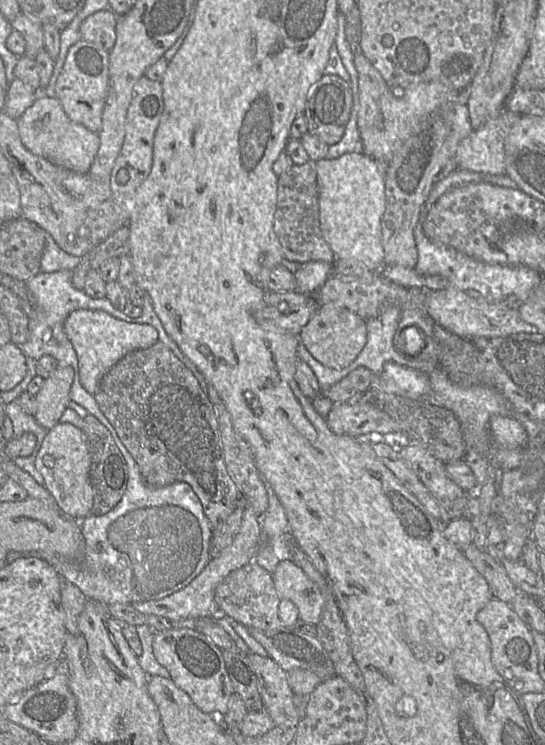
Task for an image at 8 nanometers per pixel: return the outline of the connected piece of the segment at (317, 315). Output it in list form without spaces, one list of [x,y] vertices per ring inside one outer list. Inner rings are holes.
[[[322,304],[301,329],[298,337],[316,360],[339,370],[349,366],[362,351],[367,341],[367,321],[337,304]]]

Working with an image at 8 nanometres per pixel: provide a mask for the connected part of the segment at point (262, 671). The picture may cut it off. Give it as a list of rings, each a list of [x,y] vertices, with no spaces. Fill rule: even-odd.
[[[250,653],[247,659],[257,678],[263,708],[275,725],[296,727],[300,720],[293,703],[294,694],[286,680],[286,672],[269,656]]]

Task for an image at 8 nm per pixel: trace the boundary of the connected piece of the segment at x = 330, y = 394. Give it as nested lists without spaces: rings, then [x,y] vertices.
[[[358,367],[328,389],[322,390],[320,396],[332,402],[346,402],[367,390],[373,378],[374,375],[369,369]]]

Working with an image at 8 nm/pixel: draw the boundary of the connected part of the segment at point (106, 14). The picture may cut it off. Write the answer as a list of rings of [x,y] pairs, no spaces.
[[[110,9],[88,16],[79,28],[81,40],[100,45],[110,52],[116,42],[117,17]]]

